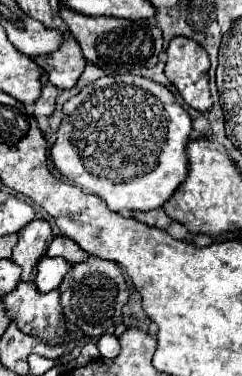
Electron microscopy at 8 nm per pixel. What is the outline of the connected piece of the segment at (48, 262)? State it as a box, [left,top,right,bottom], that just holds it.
[34,257,70,293]

